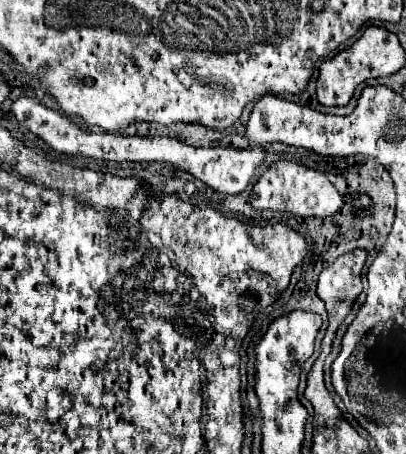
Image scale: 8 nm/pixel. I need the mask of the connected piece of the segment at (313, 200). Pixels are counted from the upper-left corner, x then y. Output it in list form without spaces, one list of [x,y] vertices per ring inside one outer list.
[[[276,163],[256,181],[250,193],[250,205],[254,211],[282,211],[300,219],[328,219],[334,217],[334,213],[338,213],[342,197],[322,173],[298,163]]]

